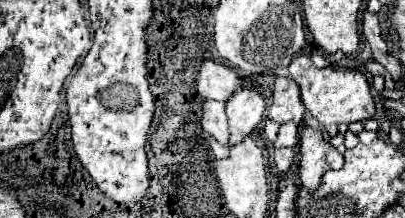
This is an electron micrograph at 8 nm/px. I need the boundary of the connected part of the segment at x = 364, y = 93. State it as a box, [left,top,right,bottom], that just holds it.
[289,55,375,137]

